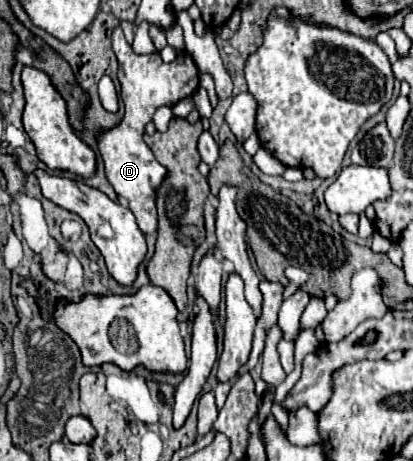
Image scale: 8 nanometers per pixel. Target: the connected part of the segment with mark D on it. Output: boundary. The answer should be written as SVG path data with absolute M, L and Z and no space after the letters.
M118 26L112 34L112 48L118 58L118 80L122 84L122 98L126 104L126 116L118 126L98 136L98 148L106 166L106 178L116 190L116 194L128 200L128 208L134 212L138 226L144 234L154 234L158 230L156 220L156 190L162 180L166 180L168 170L154 158L152 150L144 142L146 124L152 120L160 106L174 106L176 102L194 94L200 84L200 72L196 74L196 64L190 54L180 54L174 62L162 62L160 54L140 56L126 42L122 28Z

